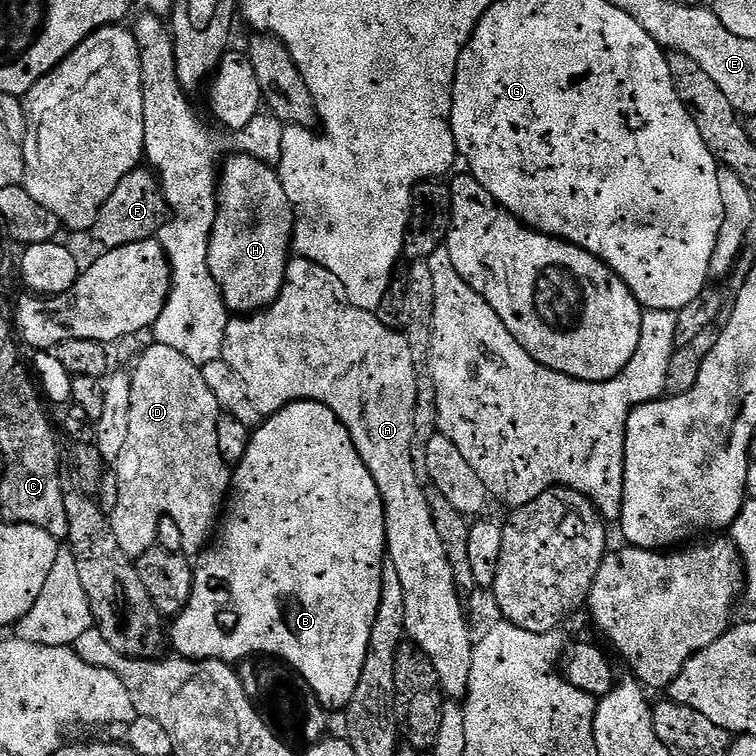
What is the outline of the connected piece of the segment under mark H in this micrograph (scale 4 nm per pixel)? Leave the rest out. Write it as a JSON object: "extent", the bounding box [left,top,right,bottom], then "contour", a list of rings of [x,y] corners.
{"extent":[208,156,296,314],"contour":[[[232,156],[218,172],[218,207],[208,265],[229,313],[251,314],[270,307],[282,290],[294,248],[296,220],[277,169],[253,156]]]}

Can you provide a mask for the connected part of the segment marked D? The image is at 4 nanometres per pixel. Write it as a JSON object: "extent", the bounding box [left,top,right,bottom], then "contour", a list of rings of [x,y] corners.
{"extent":[110,342,233,558],"contour":[[[155,342],[149,343],[150,346],[140,356],[140,361],[136,364],[136,369],[131,369],[130,375],[132,385],[130,386],[130,435],[126,437],[126,446],[122,446],[122,454],[114,461],[114,469],[118,476],[119,499],[118,506],[115,507],[110,517],[114,528],[115,537],[118,538],[118,546],[125,551],[131,558],[146,554],[156,544],[156,535],[158,534],[158,522],[163,516],[174,518],[182,530],[182,542],[184,543],[184,552],[189,557],[199,557],[200,553],[208,547],[217,531],[218,525],[222,520],[222,513],[226,508],[226,501],[230,495],[232,487],[233,469],[224,461],[222,454],[218,450],[218,422],[222,415],[218,406],[218,398],[214,398],[214,393],[210,391],[210,386],[206,386],[201,365],[190,362],[190,358],[185,358],[183,354],[178,354],[178,350],[170,350],[170,346],[162,346]]]}

